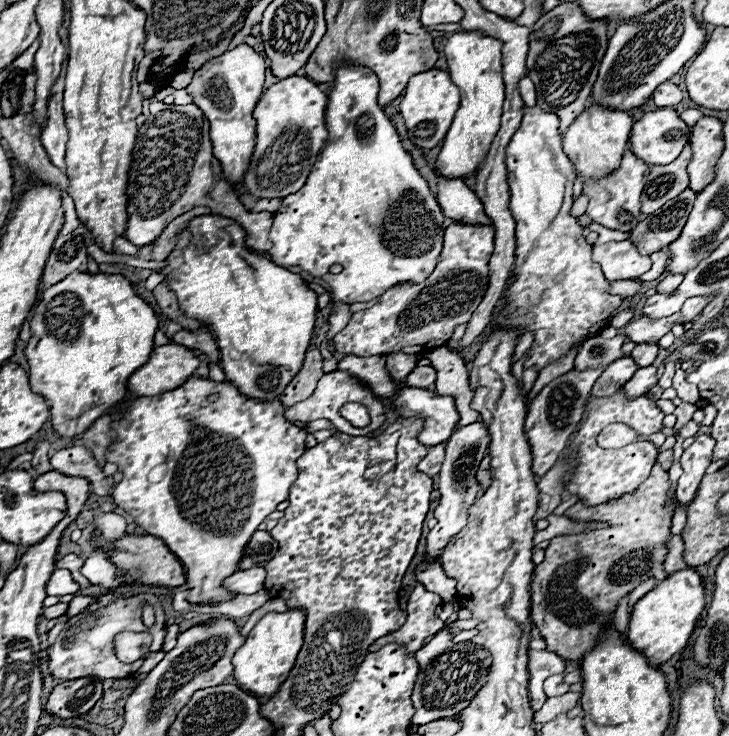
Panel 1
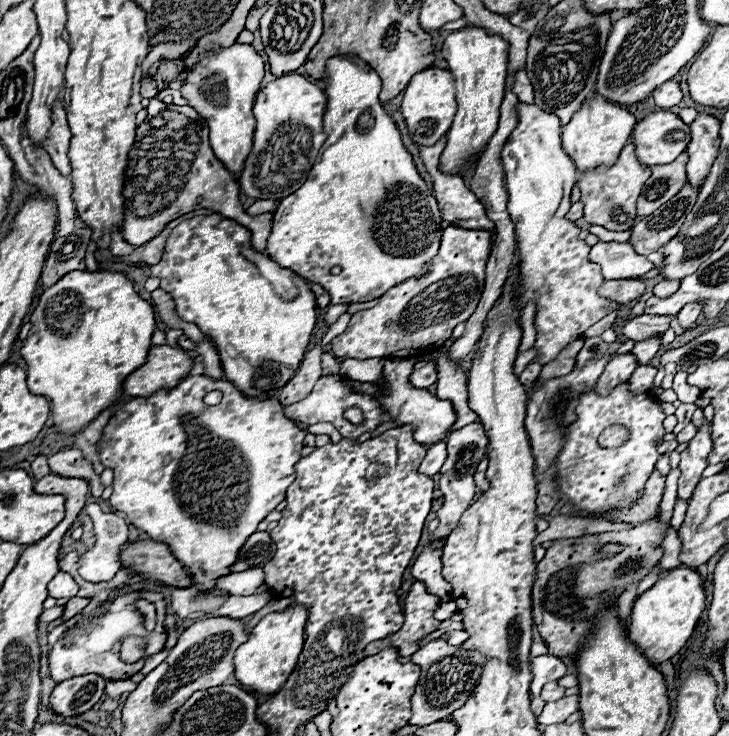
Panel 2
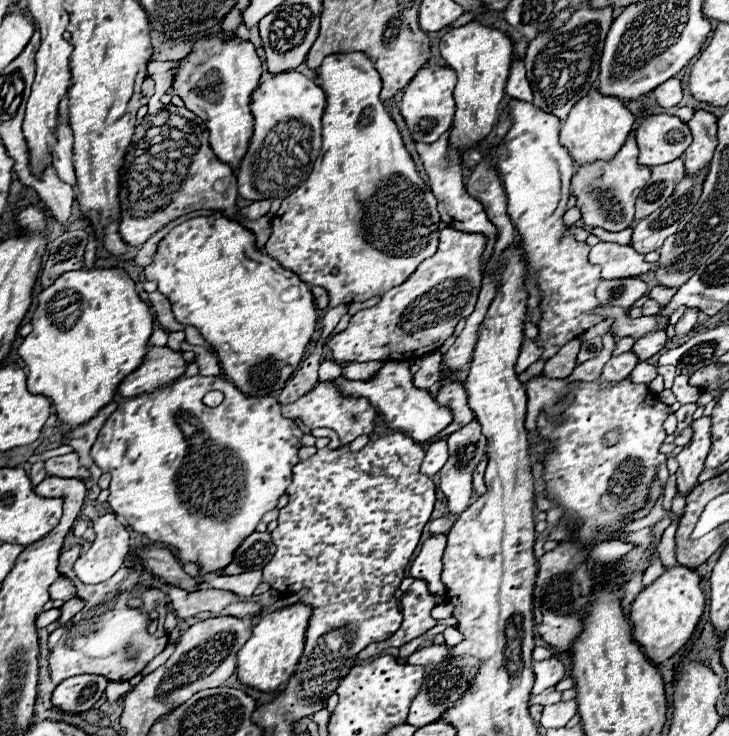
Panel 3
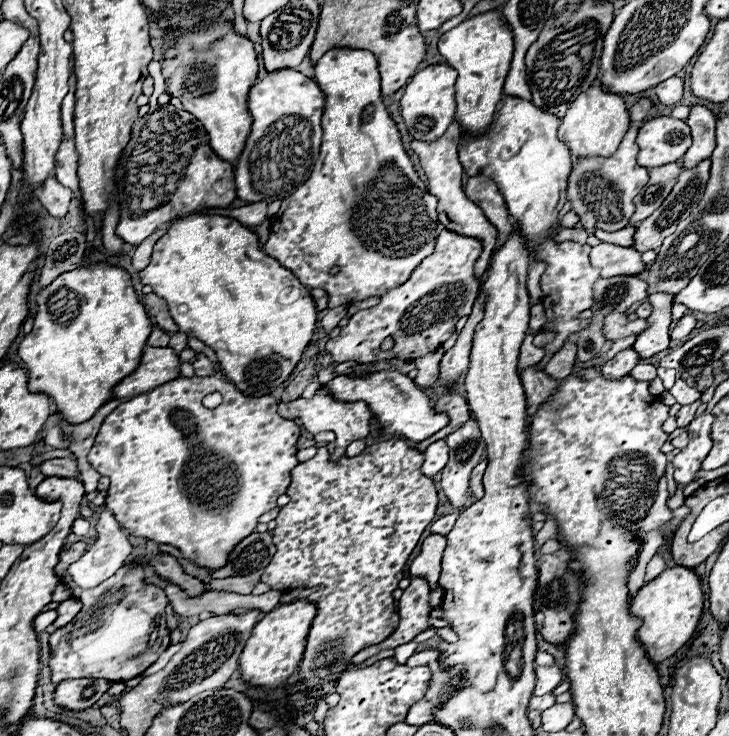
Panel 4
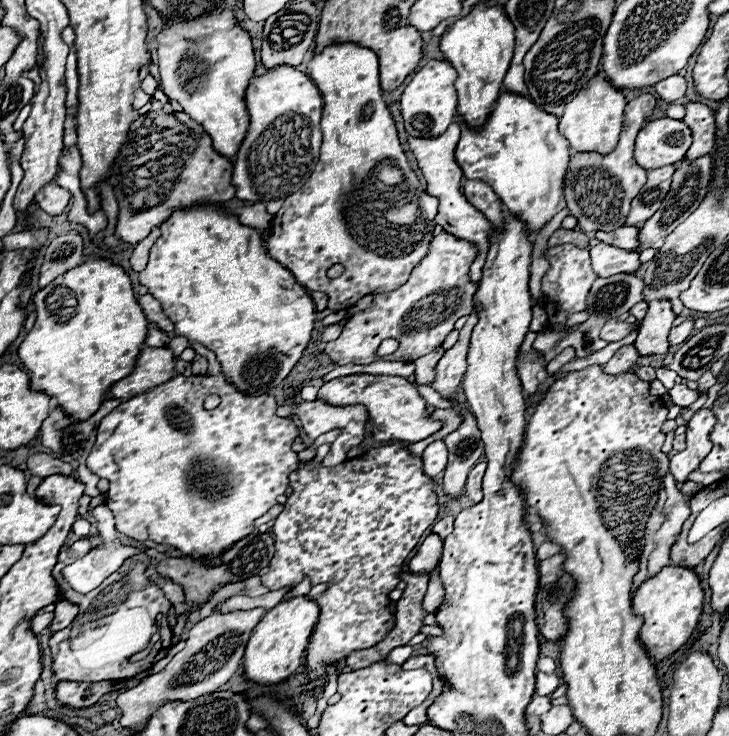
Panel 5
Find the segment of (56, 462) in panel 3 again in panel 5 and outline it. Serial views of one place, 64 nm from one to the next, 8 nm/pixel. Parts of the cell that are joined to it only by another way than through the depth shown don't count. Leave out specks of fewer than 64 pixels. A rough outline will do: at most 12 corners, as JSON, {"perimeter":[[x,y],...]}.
{"perimeter":[[32,454],[26,468],[32,476],[72,474],[72,466],[50,454]]}

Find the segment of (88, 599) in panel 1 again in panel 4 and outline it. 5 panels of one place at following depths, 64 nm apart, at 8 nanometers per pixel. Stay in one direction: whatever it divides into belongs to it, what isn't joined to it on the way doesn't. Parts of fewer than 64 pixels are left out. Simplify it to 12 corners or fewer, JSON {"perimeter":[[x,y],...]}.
{"perimeter":[[64,600],[56,608],[56,628],[66,626],[82,608],[78,600]]}

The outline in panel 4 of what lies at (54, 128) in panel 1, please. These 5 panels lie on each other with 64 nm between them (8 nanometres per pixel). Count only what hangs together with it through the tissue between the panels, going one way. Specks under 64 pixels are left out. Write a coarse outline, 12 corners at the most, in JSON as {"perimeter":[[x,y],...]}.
{"perimeter":[[64,138],[56,154],[56,180],[82,204],[74,142]]}

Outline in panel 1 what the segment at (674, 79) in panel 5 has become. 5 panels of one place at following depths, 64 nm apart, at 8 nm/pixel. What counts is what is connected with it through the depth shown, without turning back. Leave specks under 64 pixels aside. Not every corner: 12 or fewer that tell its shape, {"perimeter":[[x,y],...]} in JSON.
{"perimeter":[[668,80],[654,90],[658,108],[672,108],[682,100],[682,90]]}

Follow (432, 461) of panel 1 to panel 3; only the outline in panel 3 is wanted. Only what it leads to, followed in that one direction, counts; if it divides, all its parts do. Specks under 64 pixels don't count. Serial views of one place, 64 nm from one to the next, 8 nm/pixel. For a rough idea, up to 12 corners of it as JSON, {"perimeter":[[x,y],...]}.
{"perimeter":[[434,442],[426,450],[420,472],[434,476],[448,460],[446,442]]}

